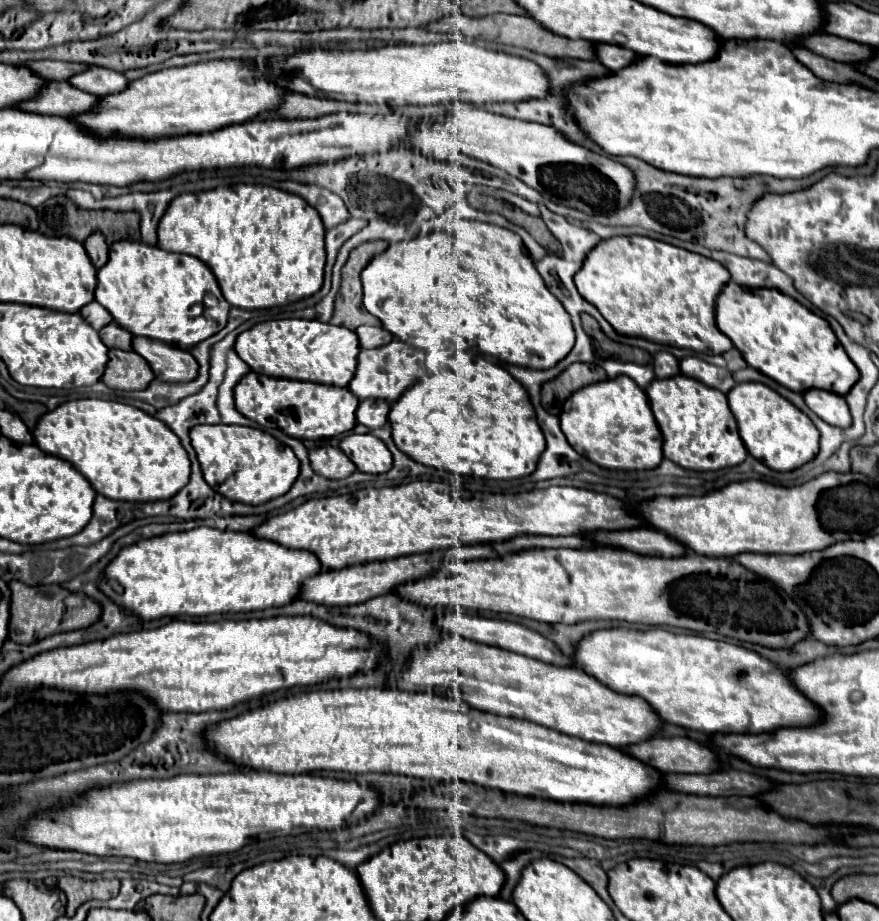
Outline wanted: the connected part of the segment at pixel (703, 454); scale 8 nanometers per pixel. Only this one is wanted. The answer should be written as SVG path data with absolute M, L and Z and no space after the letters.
M678 374L666 380L656 378L648 386L646 394L664 436L664 458L682 468L700 472L738 466L746 460L748 450L736 432L736 420L728 408L726 394L720 390L708 388L694 378Z

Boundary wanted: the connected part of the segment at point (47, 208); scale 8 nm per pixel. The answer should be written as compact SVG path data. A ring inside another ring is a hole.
M54 196L50 200L46 200L40 208L38 208L38 218L40 218L40 232L48 234L48 236L70 236L78 242L84 242L88 238L88 234L92 232L102 232L108 242L114 242L114 232L116 232L116 240L120 238L132 238L138 240L140 238L140 214L138 212L112 212L112 210L82 210L76 204L72 204L70 198L66 196Z

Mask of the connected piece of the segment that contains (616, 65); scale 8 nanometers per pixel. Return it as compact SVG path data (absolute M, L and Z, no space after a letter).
M596 44L596 54L598 54L598 60L612 72L618 72L634 64L634 60L638 60L638 54L614 44Z

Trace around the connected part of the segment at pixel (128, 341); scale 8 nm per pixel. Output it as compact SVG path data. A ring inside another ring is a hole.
M110 322L100 330L100 338L108 348L120 348L120 350L132 350L132 334L120 328L118 324Z

